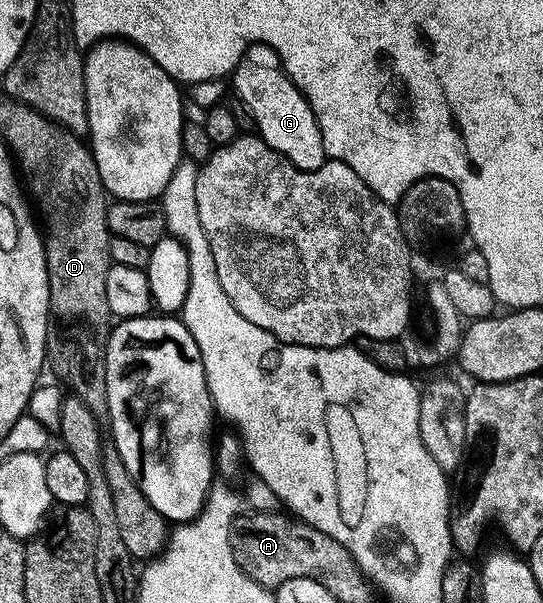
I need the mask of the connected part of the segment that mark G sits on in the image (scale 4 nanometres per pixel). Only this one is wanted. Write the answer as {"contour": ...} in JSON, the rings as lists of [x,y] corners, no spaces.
{"contour":[[[266,44],[252,45],[245,53],[245,57],[237,66],[237,71],[231,77],[231,88],[232,91],[233,88],[237,91],[237,96],[245,103],[246,110],[253,115],[258,128],[256,131],[261,139],[267,142],[267,146],[271,146],[271,150],[279,153],[284,160],[290,160],[301,172],[314,172],[326,164],[325,143],[315,110],[304,94],[297,89],[297,83],[285,75],[285,69],[277,53],[272,52]]]}

